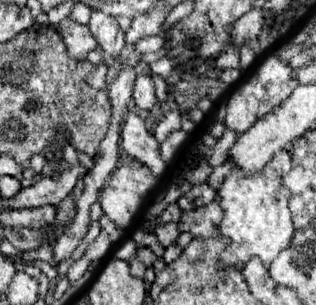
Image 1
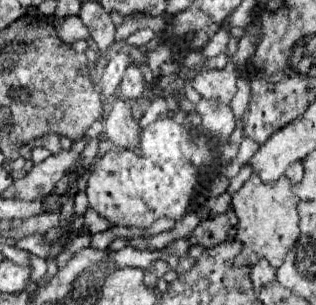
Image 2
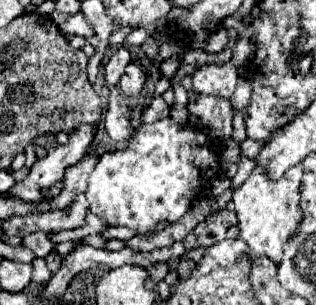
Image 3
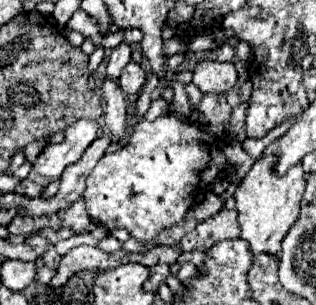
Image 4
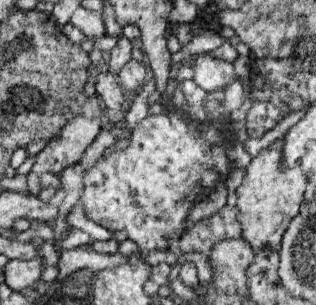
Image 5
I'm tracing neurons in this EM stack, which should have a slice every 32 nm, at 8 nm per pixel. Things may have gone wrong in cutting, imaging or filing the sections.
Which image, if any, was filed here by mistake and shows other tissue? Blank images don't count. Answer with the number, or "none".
none

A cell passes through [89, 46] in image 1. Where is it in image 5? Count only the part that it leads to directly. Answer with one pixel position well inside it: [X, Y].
[91, 25]

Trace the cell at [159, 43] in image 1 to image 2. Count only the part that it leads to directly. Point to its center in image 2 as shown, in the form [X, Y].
[140, 38]

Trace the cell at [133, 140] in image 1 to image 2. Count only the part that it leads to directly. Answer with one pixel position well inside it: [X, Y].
[121, 130]

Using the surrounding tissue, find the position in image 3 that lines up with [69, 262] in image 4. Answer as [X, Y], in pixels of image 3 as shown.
[69, 262]

